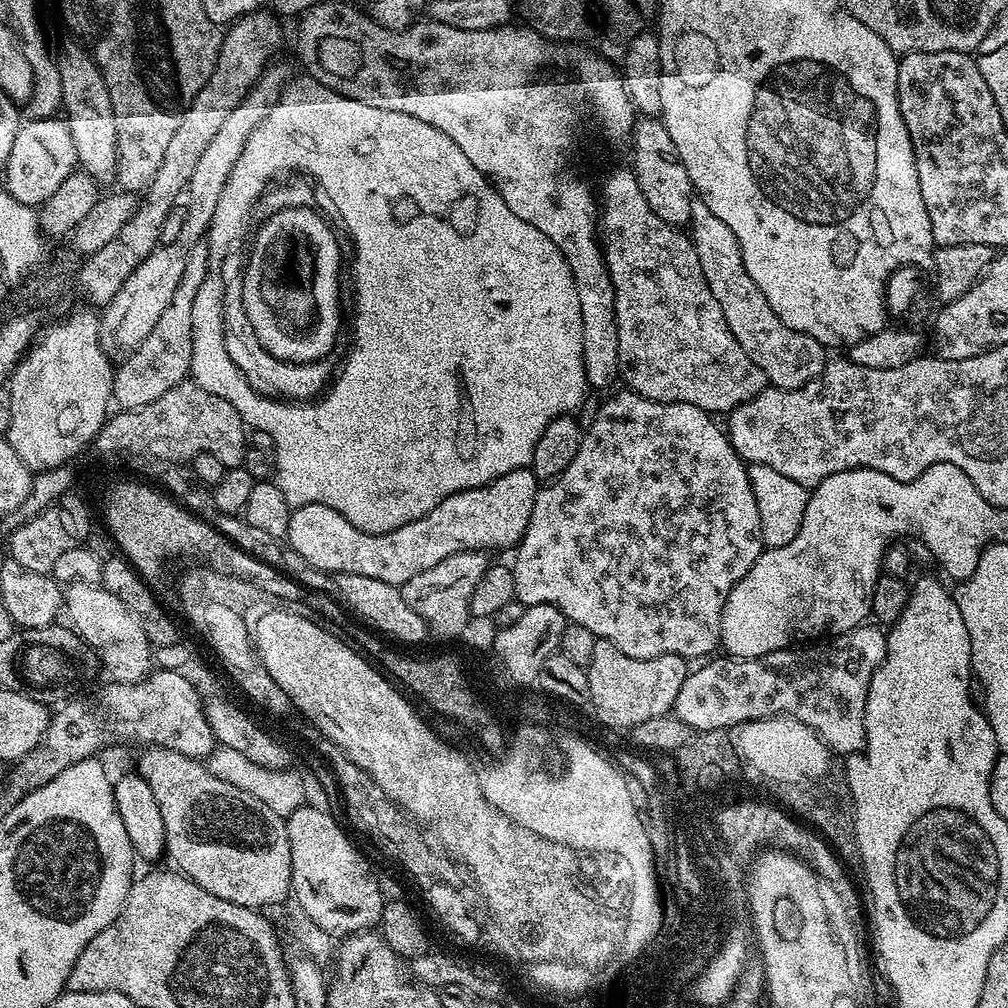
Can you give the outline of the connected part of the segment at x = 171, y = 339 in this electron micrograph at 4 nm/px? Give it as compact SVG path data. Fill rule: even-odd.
M198 244L187 259L186 270L178 282L173 300L162 316L158 318L154 328L150 330L142 343L119 361L112 378L112 398L121 409L141 408L166 394L166 390L174 390L174 386L185 383L192 370L192 357L188 354L188 332L192 329L190 310L194 306L198 288L207 278L208 245Z

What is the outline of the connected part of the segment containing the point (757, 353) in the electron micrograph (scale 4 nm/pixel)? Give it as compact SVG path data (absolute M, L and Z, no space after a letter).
M698 198L693 199L692 202L690 235L694 250L698 254L698 262L702 266L702 274L706 274L710 294L714 294L714 302L718 302L718 306L722 310L722 318L726 318L726 326L730 326L730 334L734 334L734 338L738 338L738 346L742 346L742 350L746 350L750 359L760 367L765 381L773 388L799 390L811 385L813 380L819 380L826 363L825 345L810 338L810 334L802 334L798 330L786 326L786 322L782 322L782 318L778 318L778 314L774 314L770 302L766 302L766 294L762 294L762 290L758 290L758 282L754 282L754 278L750 278L750 274L742 262L742 250L738 246L738 238L734 238L734 230L730 230L730 226L726 226L726 222L722 222L722 218L714 215L710 206L706 206L706 202L702 202Z

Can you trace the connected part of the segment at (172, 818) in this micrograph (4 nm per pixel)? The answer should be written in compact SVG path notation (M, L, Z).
M145 747L141 752L138 771L150 782L150 790L154 790L154 798L158 798L158 810L162 810L167 859L172 859L183 875L202 886L202 890L238 906L264 910L267 904L289 899L292 859L285 817L274 814L274 810L254 798L254 794L246 794L246 790L238 790L238 786L218 778L199 759L184 756L174 749Z

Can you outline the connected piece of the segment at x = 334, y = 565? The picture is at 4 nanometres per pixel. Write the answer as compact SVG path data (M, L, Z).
M531 467L502 474L493 484L462 490L447 496L430 514L398 530L370 534L340 519L338 510L325 504L301 504L293 511L286 537L290 548L319 571L331 574L365 575L381 582L402 586L414 574L438 566L455 552L484 552L488 548L508 548L519 544L534 510L538 491Z

